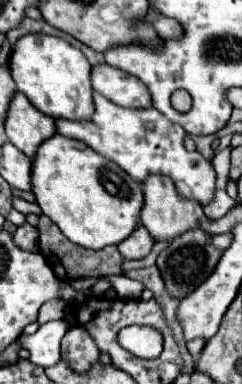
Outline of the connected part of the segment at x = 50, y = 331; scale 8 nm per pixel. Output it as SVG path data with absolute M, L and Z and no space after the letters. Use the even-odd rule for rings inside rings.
M69 319L49 321L37 329L33 335L21 335L19 341L25 349L29 349L29 361L39 367L53 367L59 363L59 343L69 327Z

